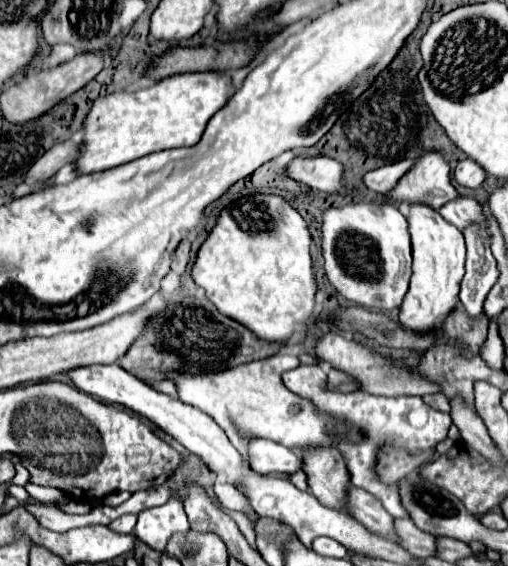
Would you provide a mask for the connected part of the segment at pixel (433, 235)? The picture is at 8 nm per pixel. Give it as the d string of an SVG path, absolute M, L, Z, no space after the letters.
M411 204L407 224L413 246L413 276L409 292L401 304L399 324L409 330L429 332L459 304L459 284L465 274L465 242L461 230L445 222L445 218L427 204Z

